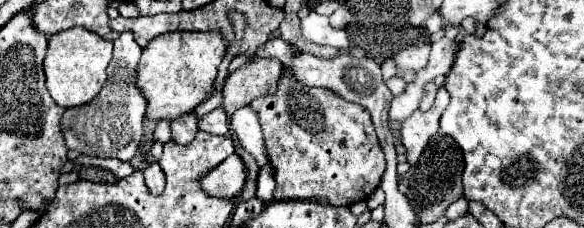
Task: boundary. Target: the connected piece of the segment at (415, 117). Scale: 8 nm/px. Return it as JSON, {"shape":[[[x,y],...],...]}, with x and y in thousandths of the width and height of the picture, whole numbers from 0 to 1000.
{"shape":[[[755,382],[745,452],[735,487],[724,496],[714,478],[711,496],[704,496],[704,513],[697,513],[697,531],[690,531],[687,592],[690,592],[690,636],[697,654],[697,706],[704,715],[704,732],[711,732],[717,715],[717,689],[721,689],[731,618],[752,575],[752,522],[769,443],[769,412]]]}

